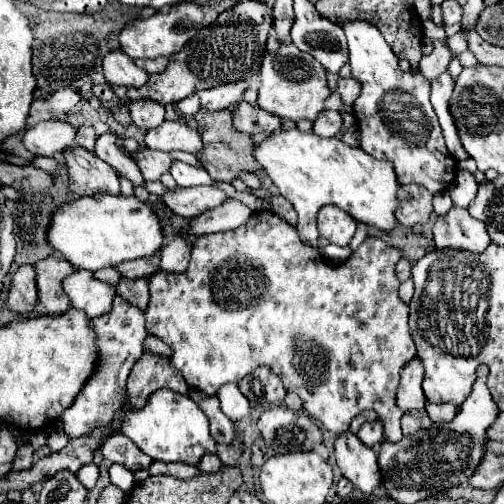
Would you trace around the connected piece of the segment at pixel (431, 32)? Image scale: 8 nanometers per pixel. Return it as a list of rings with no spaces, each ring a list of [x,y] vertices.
[[[424,20],[422,24],[424,24],[424,36],[426,36],[428,40],[444,40],[444,38],[446,38],[446,36],[444,36],[444,28],[436,26],[432,20]]]

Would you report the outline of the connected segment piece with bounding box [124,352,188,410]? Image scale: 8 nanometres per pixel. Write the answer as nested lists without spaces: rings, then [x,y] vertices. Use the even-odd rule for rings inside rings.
[[[144,352],[144,356],[134,364],[128,376],[124,408],[140,410],[148,402],[148,398],[160,388],[188,394],[188,384],[176,370],[172,370],[166,356]]]

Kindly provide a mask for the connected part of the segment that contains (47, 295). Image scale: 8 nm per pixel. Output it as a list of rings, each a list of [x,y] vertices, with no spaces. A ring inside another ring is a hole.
[[[50,256],[36,264],[38,296],[44,306],[44,314],[66,314],[72,308],[70,298],[62,290],[62,280],[72,272],[76,272],[76,268],[58,256]]]

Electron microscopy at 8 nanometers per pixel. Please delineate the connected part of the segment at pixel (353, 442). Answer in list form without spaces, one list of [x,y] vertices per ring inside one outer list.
[[[346,430],[334,442],[336,464],[342,474],[354,484],[354,488],[370,494],[382,486],[376,452],[360,442],[360,438]]]

